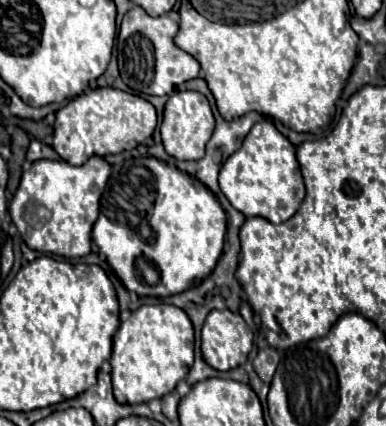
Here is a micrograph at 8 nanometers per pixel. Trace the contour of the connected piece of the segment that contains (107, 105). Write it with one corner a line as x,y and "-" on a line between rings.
96,88
88,94
80,94
72,98
64,108
56,112
54,120
54,142
52,148
66,162
80,166
90,156
106,156
120,154
124,150
132,150
152,136
156,128
156,110
154,106
136,96
116,88

